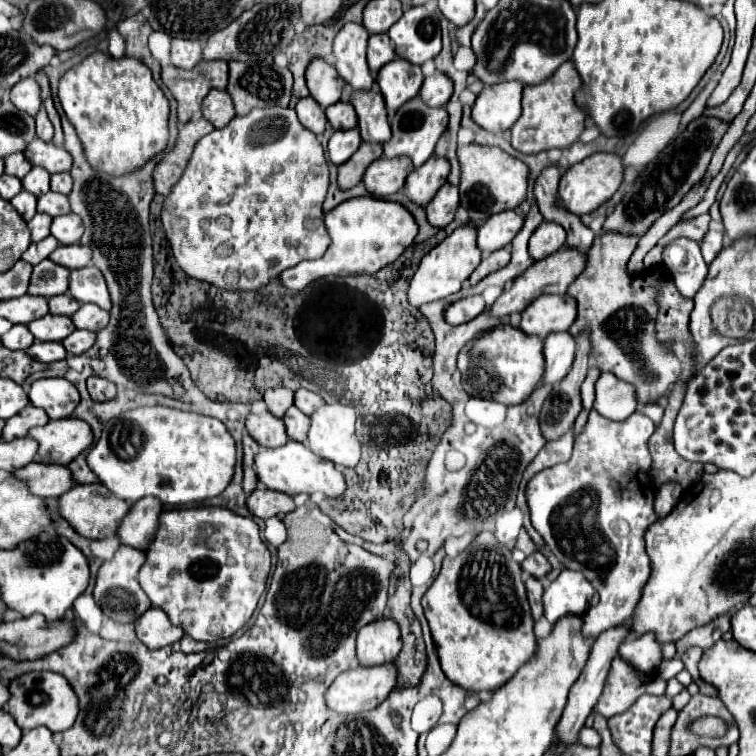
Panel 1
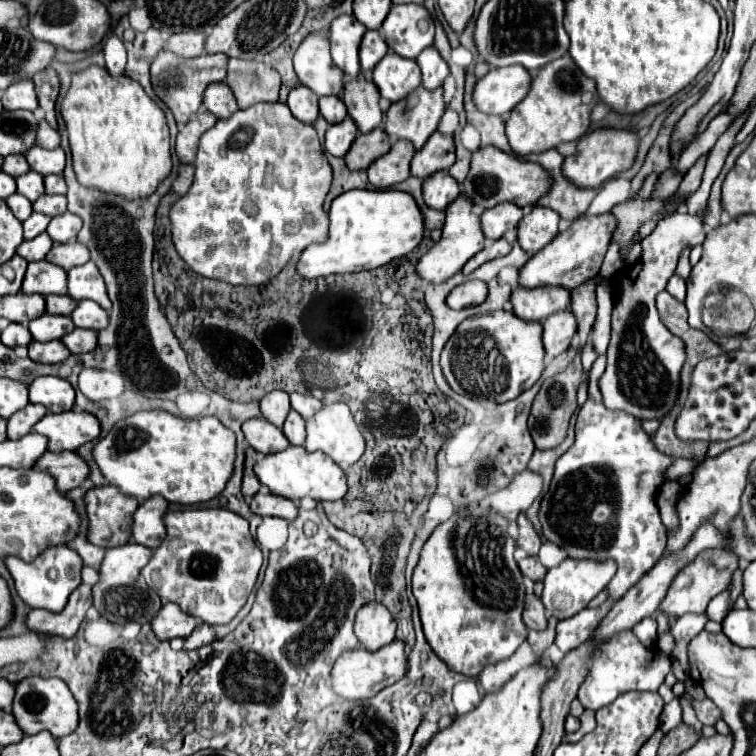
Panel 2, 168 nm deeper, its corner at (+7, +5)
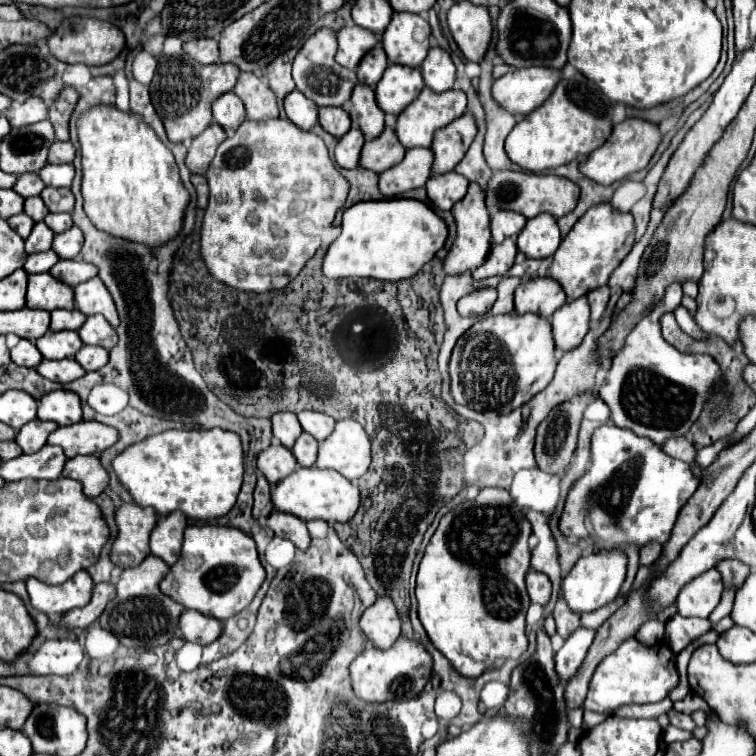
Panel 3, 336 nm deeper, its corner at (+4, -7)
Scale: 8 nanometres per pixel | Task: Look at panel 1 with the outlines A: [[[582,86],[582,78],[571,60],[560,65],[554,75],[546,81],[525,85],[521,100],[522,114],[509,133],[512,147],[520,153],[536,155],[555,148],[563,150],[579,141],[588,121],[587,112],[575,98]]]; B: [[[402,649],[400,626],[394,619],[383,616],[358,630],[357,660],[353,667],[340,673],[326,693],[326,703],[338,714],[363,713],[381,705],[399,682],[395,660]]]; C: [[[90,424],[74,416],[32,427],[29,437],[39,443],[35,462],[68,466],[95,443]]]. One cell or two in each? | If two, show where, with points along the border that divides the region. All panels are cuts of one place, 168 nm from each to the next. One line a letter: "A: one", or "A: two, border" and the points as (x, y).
A: one
B: two, border (394, 662), (386, 661), (370, 666), (356, 663)
C: one

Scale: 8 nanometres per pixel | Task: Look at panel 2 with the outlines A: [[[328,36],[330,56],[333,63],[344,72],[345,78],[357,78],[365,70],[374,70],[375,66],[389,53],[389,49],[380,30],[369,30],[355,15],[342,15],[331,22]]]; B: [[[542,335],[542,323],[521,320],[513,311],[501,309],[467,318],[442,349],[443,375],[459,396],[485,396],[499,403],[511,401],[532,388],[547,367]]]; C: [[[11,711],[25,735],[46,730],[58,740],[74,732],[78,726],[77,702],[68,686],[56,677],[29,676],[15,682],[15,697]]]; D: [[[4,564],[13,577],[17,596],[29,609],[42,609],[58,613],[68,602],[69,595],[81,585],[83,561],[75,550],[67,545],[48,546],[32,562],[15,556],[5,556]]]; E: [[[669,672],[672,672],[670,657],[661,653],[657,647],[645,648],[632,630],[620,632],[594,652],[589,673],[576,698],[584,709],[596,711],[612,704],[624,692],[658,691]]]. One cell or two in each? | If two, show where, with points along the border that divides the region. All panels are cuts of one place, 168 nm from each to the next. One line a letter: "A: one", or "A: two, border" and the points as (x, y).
A: two, border (368, 29), (363, 34), (358, 46), (358, 61), (361, 71)
B: one
C: one
D: one
E: one

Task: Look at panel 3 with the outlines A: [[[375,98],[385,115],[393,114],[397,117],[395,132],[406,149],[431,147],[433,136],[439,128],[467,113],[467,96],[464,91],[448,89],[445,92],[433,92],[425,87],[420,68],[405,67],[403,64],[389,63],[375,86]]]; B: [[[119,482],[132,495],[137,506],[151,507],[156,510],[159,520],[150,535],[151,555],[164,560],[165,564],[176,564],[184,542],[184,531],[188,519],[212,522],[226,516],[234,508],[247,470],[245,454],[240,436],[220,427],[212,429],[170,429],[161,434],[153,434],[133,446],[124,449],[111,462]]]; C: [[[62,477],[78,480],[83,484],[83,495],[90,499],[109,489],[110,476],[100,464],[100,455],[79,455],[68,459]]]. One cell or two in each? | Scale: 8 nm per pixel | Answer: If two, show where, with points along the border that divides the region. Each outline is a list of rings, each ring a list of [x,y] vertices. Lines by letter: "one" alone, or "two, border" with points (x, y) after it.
A: two, border (424, 86), (411, 102), (397, 117)
B: two, border (159, 517), (171, 511), (179, 510), (187, 519)
C: one

